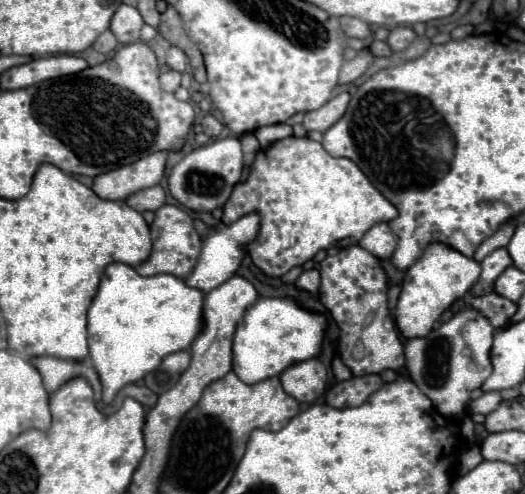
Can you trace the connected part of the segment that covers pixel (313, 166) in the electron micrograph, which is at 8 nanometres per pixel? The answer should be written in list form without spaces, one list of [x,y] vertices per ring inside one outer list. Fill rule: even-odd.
[[[289,136],[273,142],[269,148],[261,148],[255,162],[249,168],[245,182],[239,182],[227,204],[223,206],[223,224],[233,224],[239,218],[257,212],[261,216],[261,228],[257,238],[245,244],[245,252],[251,256],[253,264],[271,278],[281,278],[295,266],[303,266],[319,250],[345,248],[361,240],[361,236],[373,228],[373,224],[389,222],[397,216],[397,208],[369,182],[369,178],[353,164],[349,158],[329,156],[319,142],[309,138]]]

